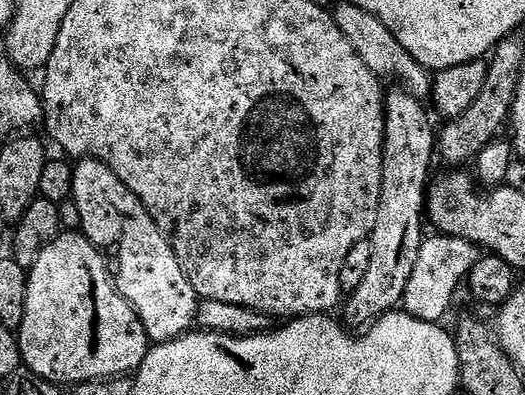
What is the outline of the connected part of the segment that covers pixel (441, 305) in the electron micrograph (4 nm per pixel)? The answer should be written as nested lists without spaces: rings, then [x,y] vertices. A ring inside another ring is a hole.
[[[434,233],[425,238],[425,247],[420,255],[420,263],[414,269],[407,291],[404,295],[405,312],[423,321],[441,322],[448,311],[460,285],[472,273],[475,263],[482,256],[481,246],[460,236]]]

